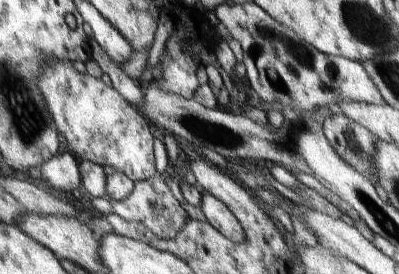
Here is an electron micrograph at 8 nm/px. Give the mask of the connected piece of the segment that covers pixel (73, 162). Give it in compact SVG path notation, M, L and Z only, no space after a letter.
M64 152L64 154L56 154L56 158L50 158L36 168L40 170L40 180L44 184L68 194L78 188L78 182L82 182L78 162L80 160L76 160L74 154Z

